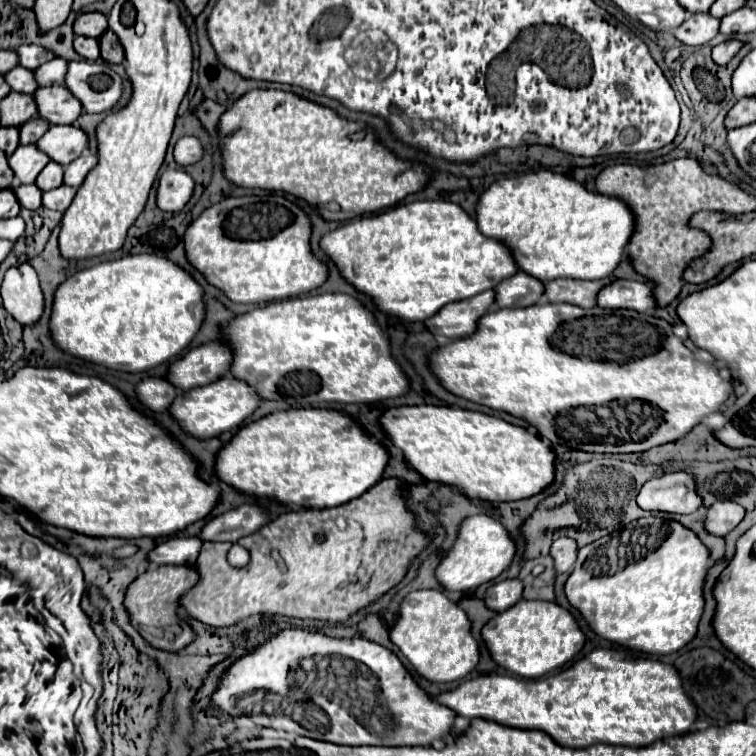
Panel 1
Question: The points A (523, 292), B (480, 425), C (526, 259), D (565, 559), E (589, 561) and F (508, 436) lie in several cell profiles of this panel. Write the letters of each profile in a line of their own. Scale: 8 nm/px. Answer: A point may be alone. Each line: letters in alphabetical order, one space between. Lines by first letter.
A
B F
C
D
E

